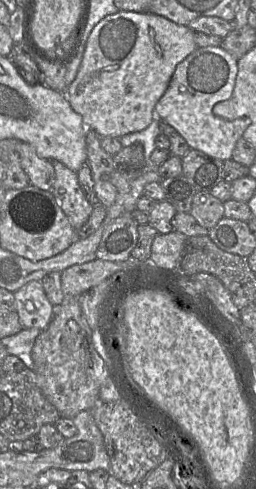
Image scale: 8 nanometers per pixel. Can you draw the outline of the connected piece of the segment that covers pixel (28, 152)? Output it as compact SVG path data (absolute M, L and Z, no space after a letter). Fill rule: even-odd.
M22 142L20 163L29 177L30 185L41 190L51 191L55 182L55 170L52 161L41 158L33 146Z

